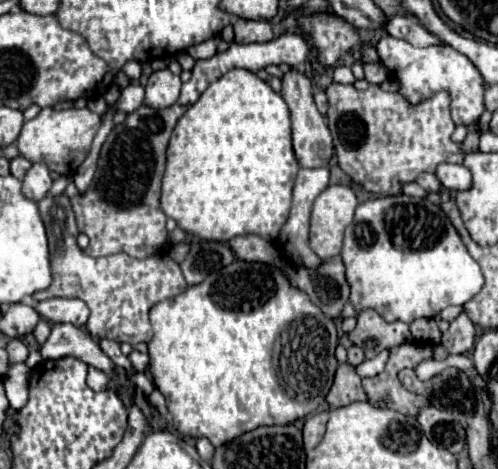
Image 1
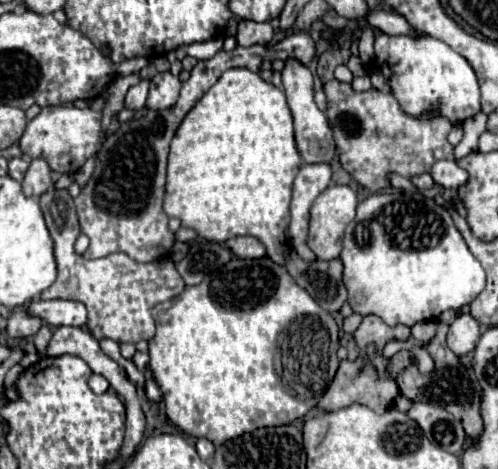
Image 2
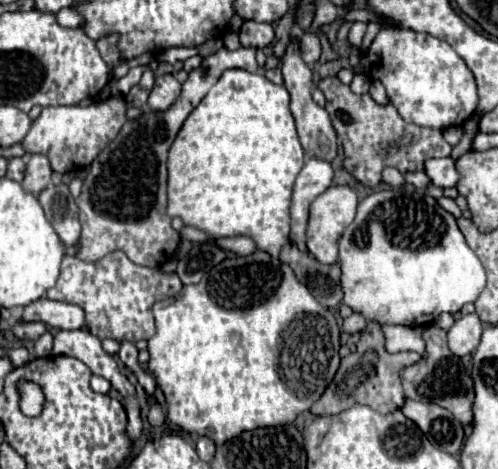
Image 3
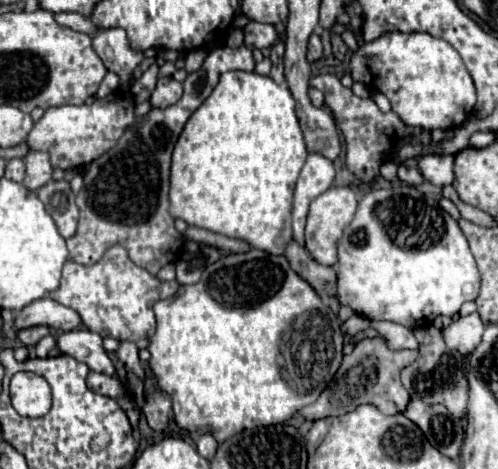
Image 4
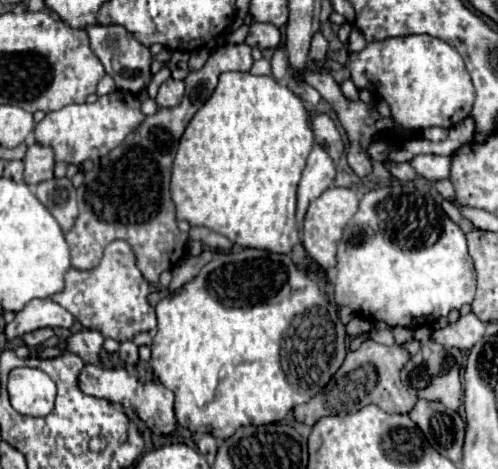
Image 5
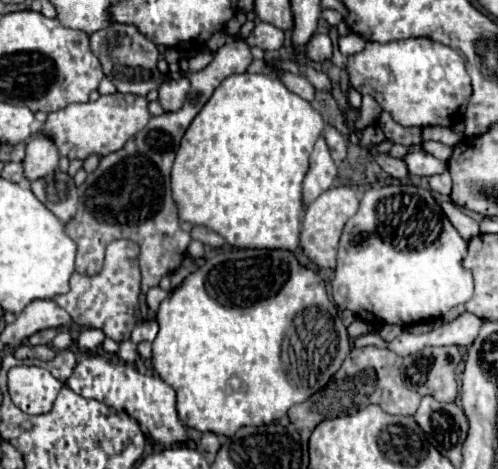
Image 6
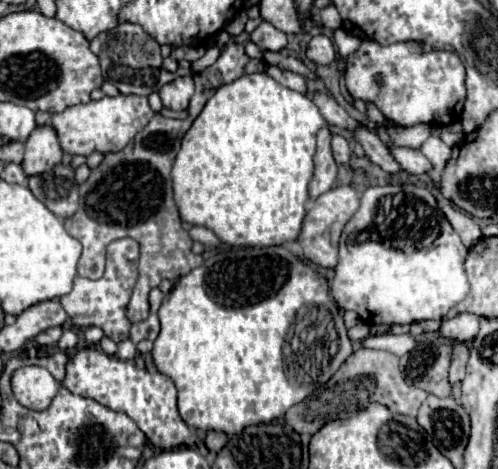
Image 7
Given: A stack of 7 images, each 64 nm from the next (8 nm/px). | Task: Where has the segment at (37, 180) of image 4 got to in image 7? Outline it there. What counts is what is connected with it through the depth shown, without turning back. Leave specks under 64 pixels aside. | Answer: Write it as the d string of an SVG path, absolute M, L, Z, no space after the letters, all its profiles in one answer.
M36 126L26 140L24 170L26 174L42 174L62 162L62 148L52 126Z

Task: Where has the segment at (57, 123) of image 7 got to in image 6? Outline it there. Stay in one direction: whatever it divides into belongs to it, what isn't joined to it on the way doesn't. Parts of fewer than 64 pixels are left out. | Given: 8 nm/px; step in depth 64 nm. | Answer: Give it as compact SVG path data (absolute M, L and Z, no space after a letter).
M116 92L112 96L100 96L96 102L70 104L58 112L50 112L42 132L56 142L60 156L68 156L70 160L84 160L90 154L106 156L110 152L120 150L132 136L136 136L148 124L148 120L150 110L146 98Z

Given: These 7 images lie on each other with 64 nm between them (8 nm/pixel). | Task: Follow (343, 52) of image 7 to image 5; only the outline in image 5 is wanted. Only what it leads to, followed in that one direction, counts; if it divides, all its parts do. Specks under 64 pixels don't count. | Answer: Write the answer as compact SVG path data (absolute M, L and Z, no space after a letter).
M354 28L352 34L350 34L350 38L348 38L348 42L346 42L346 50L348 50L348 52L360 52L364 46L366 46L364 36Z

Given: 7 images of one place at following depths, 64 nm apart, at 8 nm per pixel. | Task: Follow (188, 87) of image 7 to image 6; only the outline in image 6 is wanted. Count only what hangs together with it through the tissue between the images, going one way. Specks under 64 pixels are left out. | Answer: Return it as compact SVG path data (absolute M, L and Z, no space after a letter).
M182 76L182 78L178 78L178 80L168 80L168 82L164 82L164 84L160 86L158 92L160 92L158 102L160 102L166 110L176 112L176 110L180 110L180 108L184 106L184 100L186 100L186 96L188 96L188 92L190 92L190 80L188 80L186 76Z

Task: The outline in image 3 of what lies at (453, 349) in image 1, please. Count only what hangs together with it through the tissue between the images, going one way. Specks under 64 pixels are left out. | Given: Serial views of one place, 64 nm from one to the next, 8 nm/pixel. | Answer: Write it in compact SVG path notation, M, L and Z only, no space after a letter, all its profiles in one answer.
M476 314L460 316L448 330L448 348L456 356L466 356L476 350L482 336L482 322Z

